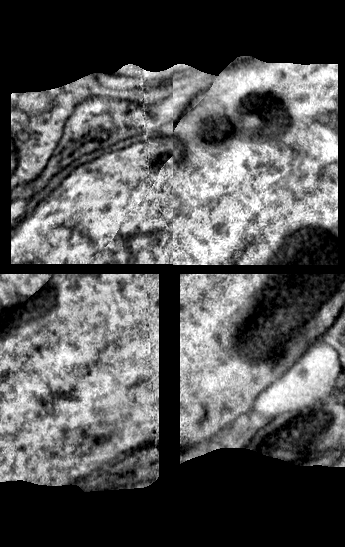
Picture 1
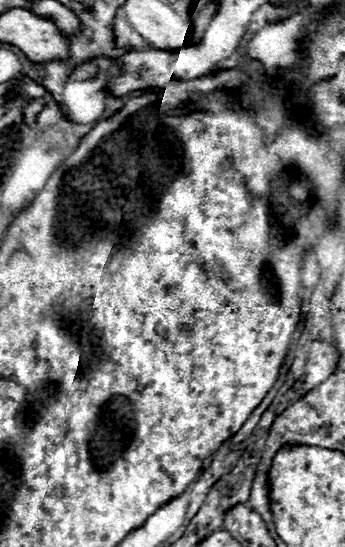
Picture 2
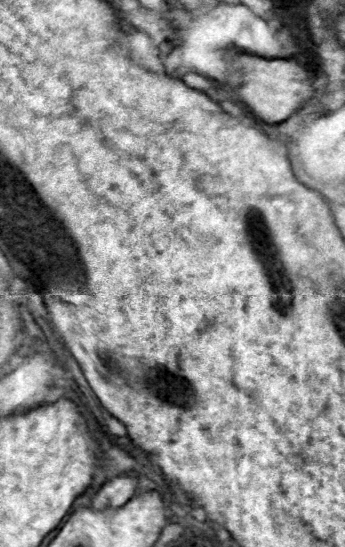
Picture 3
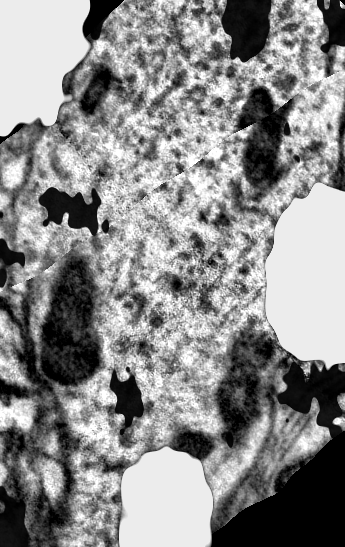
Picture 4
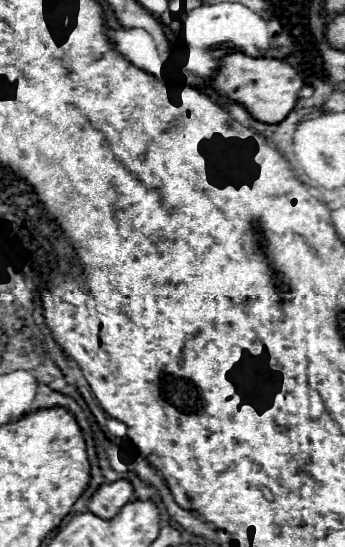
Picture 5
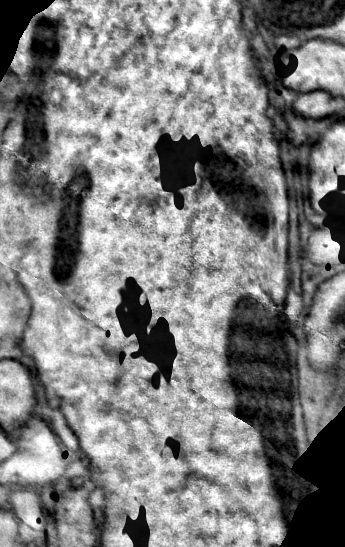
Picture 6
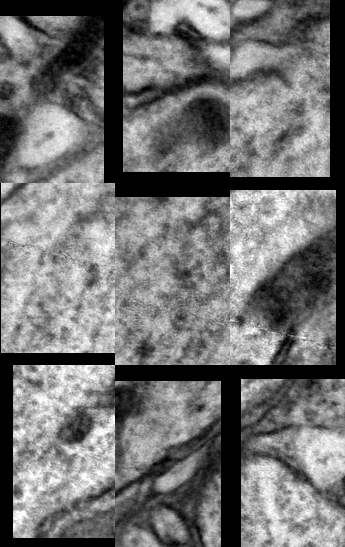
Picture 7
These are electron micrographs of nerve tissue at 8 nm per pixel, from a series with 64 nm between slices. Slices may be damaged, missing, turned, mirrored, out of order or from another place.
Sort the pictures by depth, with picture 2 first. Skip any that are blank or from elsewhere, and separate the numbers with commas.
2, 1, 4, 7, 5, 3, 6

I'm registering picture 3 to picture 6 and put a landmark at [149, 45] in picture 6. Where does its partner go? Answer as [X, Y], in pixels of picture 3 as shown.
[292, 457]

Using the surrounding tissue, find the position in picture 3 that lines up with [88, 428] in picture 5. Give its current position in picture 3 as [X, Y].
[88, 428]

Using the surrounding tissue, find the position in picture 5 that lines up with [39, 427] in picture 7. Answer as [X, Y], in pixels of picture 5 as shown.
[272, 468]

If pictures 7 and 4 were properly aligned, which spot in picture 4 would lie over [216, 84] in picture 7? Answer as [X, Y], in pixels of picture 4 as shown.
[40, 383]

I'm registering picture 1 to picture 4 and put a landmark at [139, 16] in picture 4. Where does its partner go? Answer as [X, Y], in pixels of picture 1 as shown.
[22, 474]

